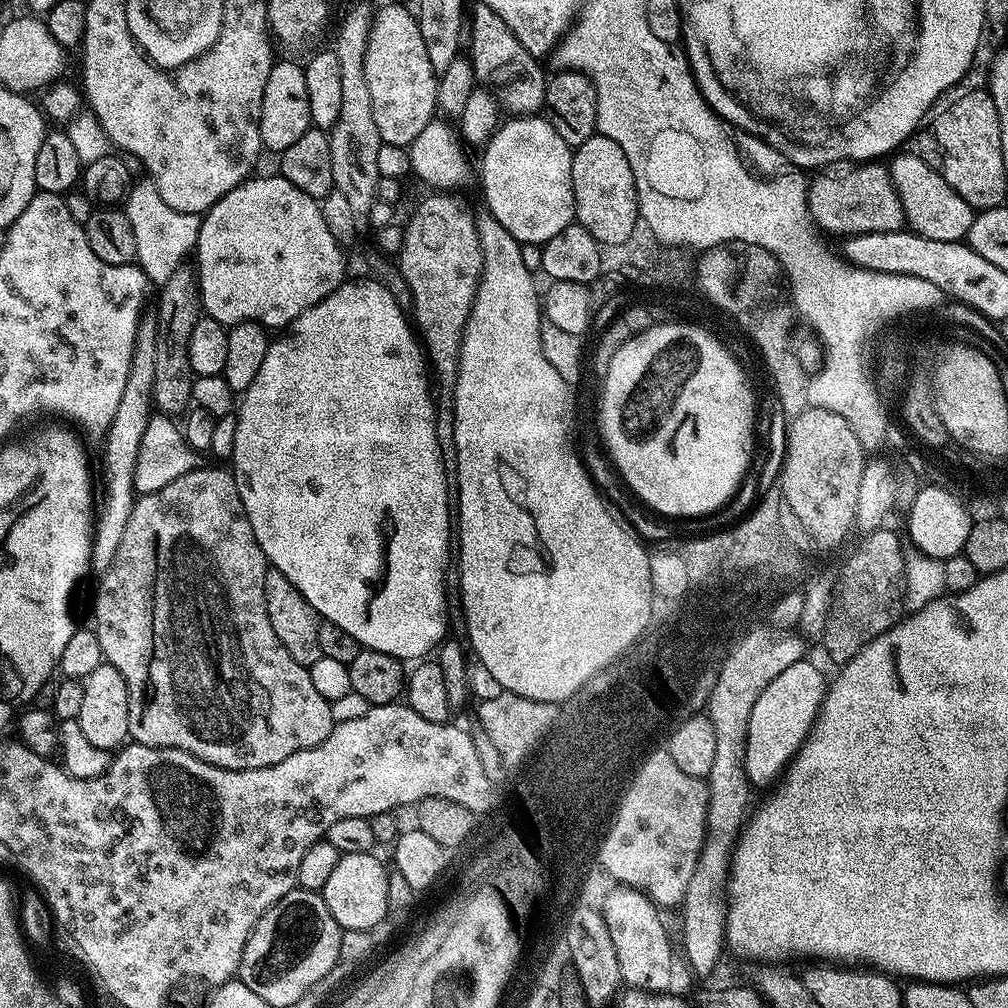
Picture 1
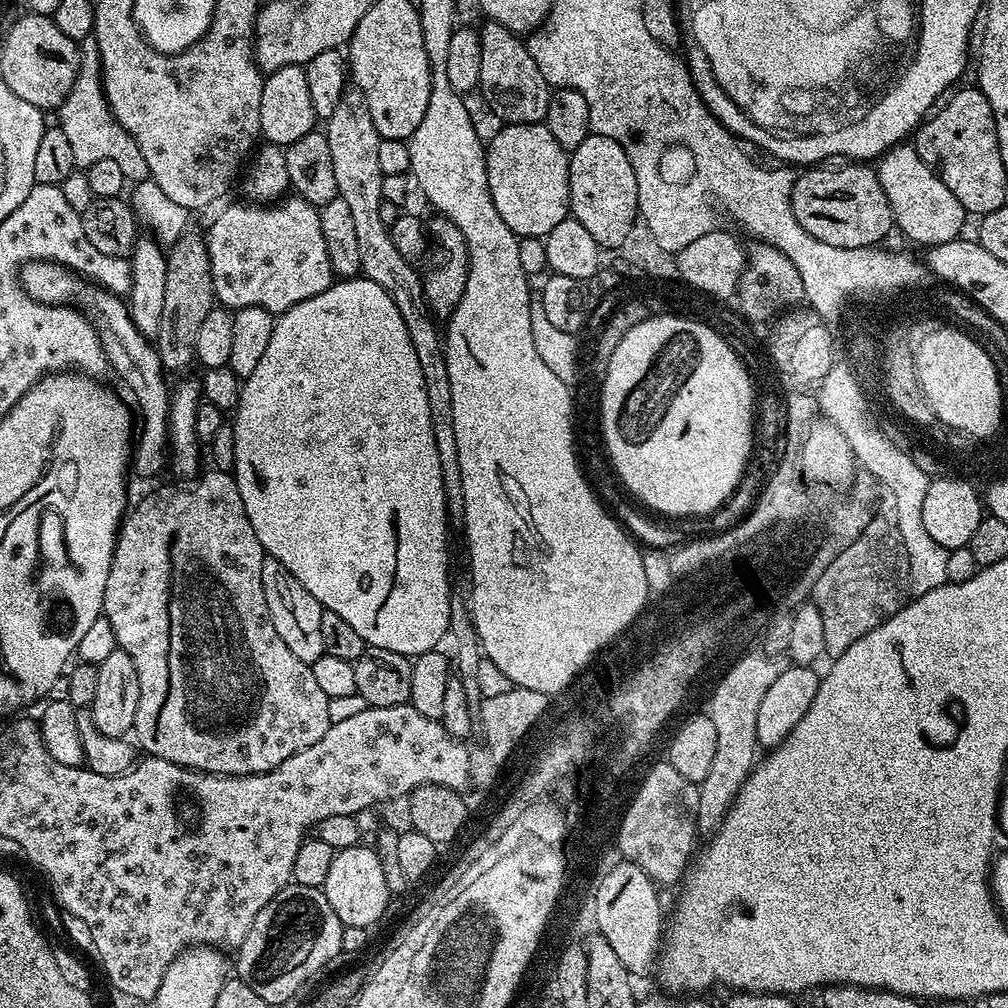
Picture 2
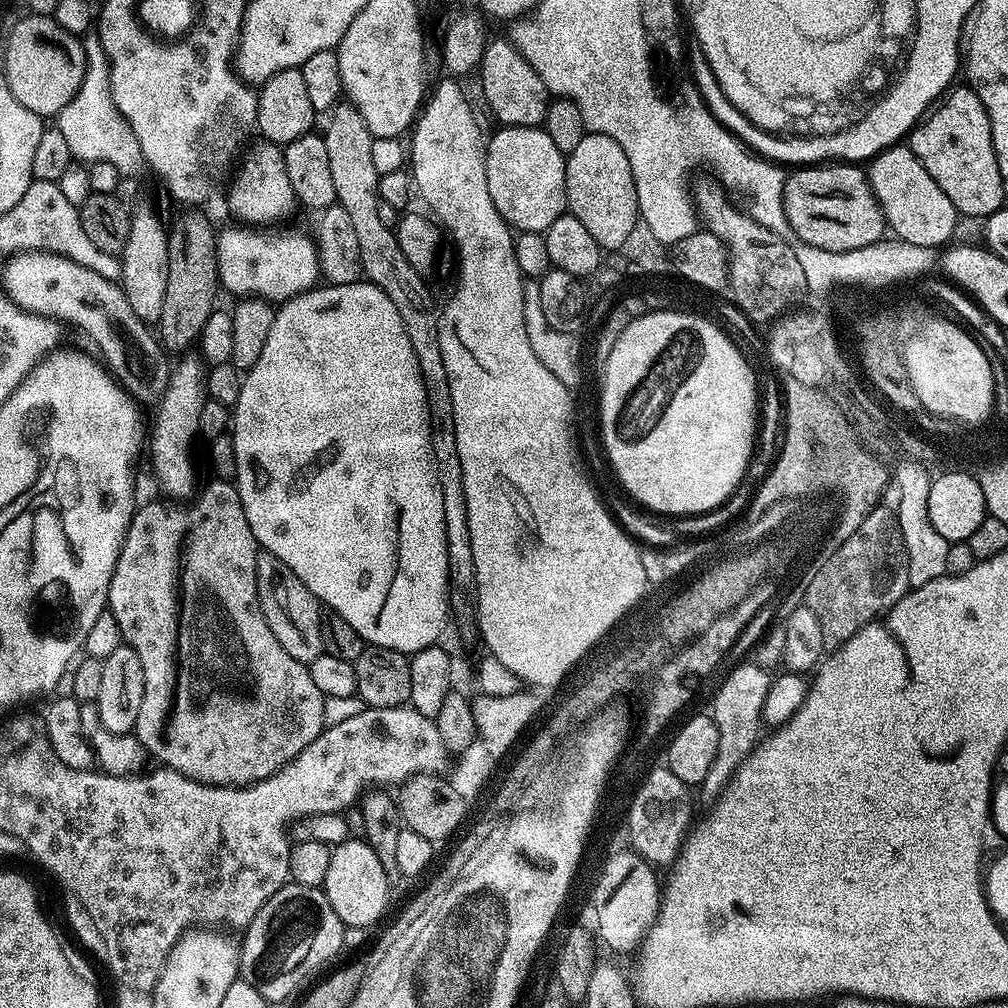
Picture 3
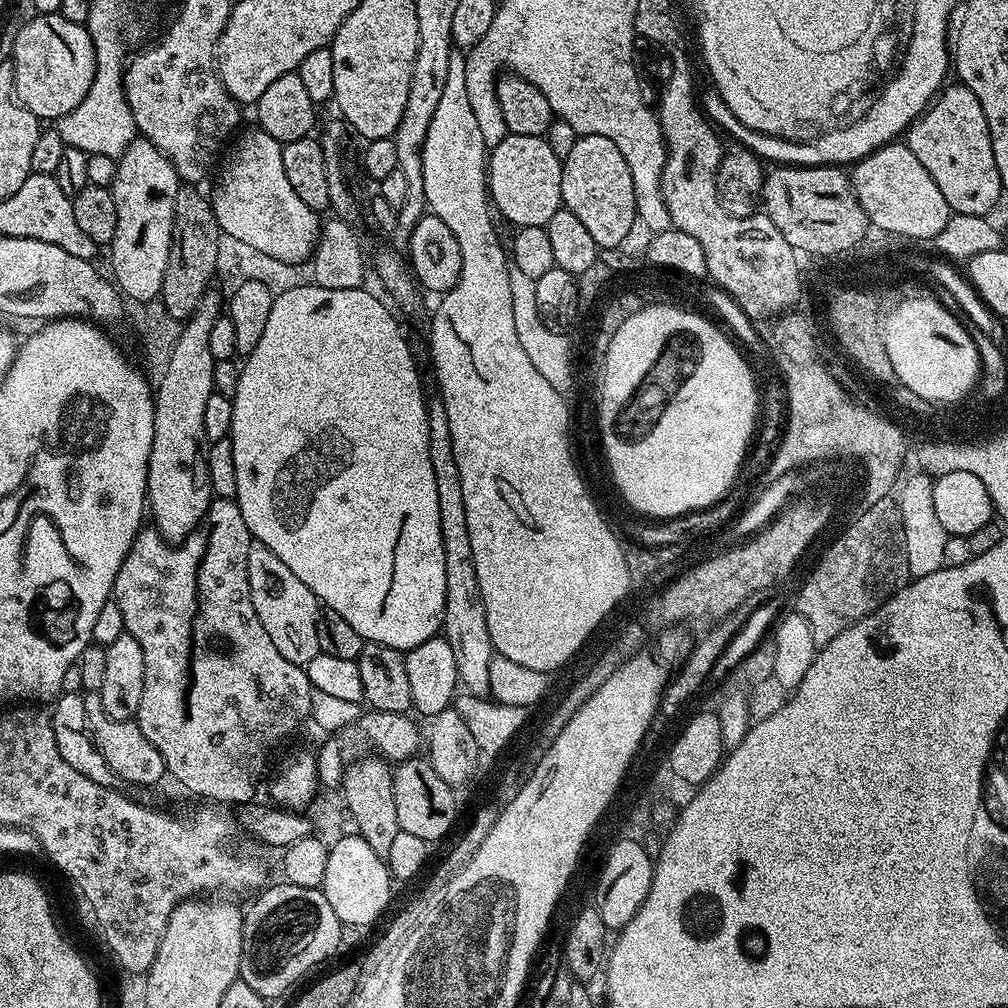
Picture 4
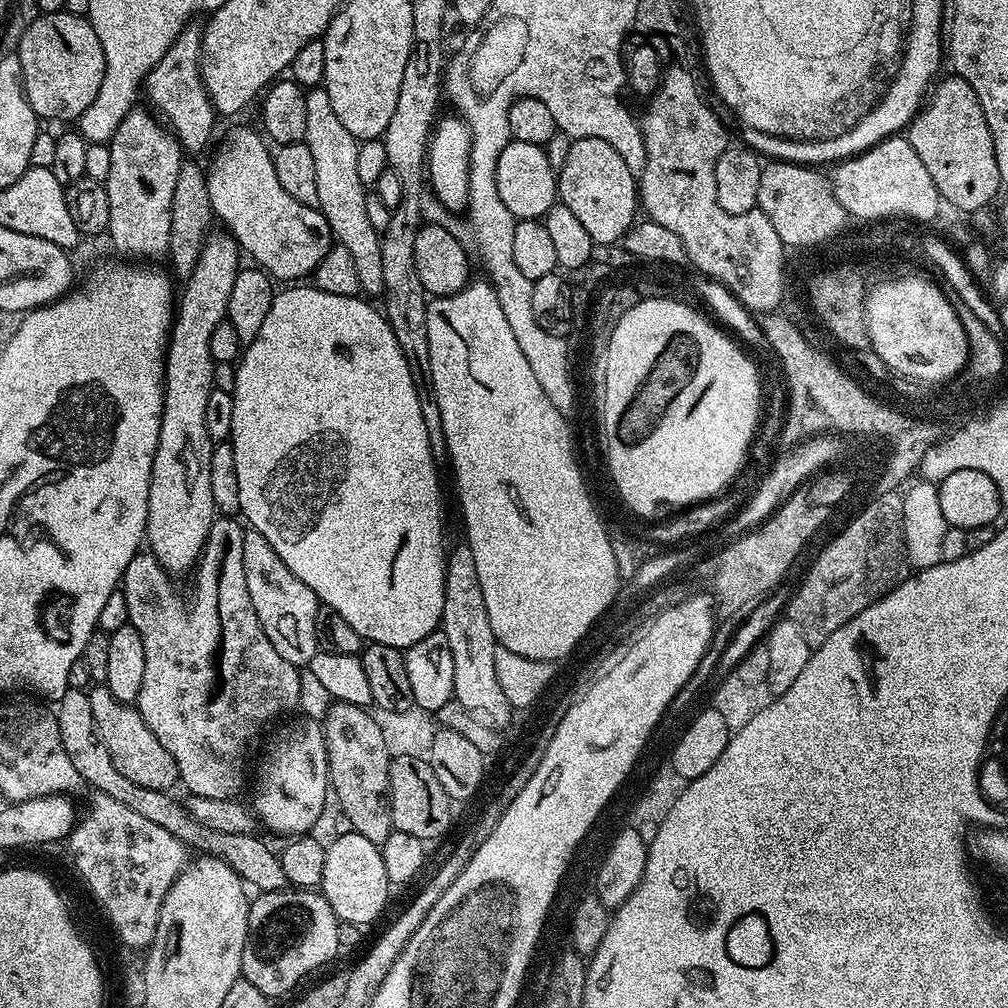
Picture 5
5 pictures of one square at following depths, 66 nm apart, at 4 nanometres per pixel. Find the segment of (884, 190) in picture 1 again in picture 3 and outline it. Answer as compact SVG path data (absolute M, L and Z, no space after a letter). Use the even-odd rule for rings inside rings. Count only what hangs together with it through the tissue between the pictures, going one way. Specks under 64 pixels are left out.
M825 162L819 166L800 166L795 169L796 172L787 177L784 181L783 208L784 217L787 220L787 227L792 230L793 234L801 241L801 245L826 250L827 252L849 252L862 246L870 246L874 242L885 239L886 225L884 223L884 212L880 208L880 203L876 200L875 194L872 193L872 187L868 184L868 178L863 167L857 166L852 162Z

